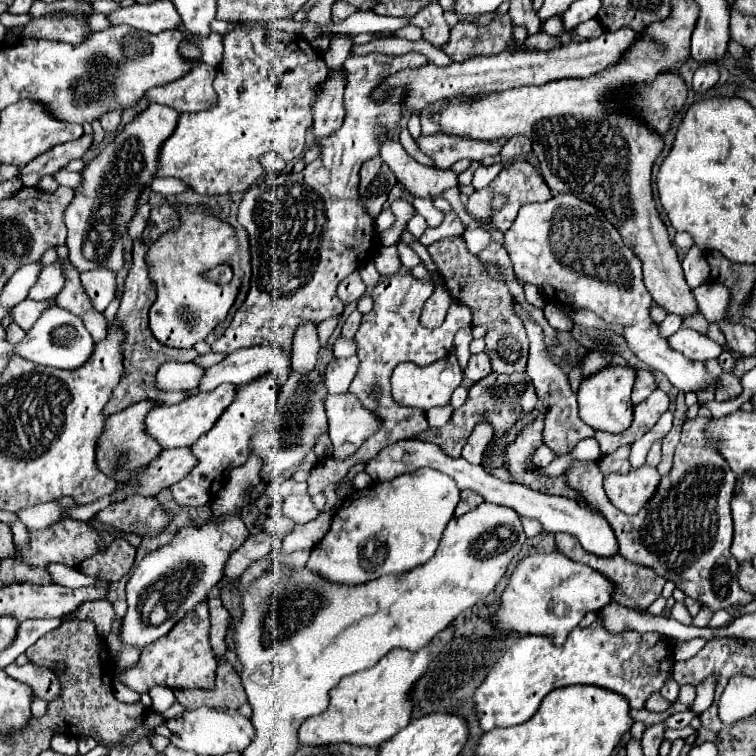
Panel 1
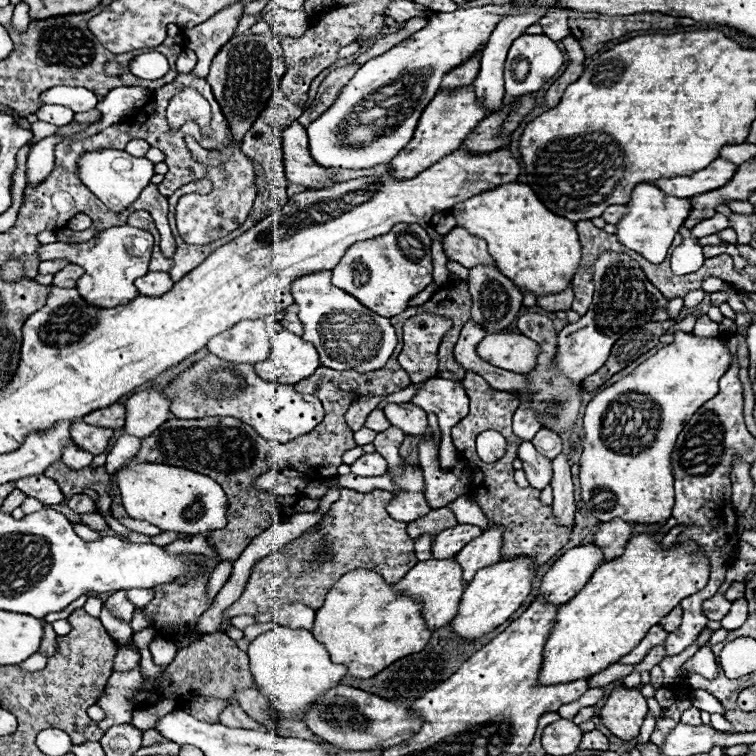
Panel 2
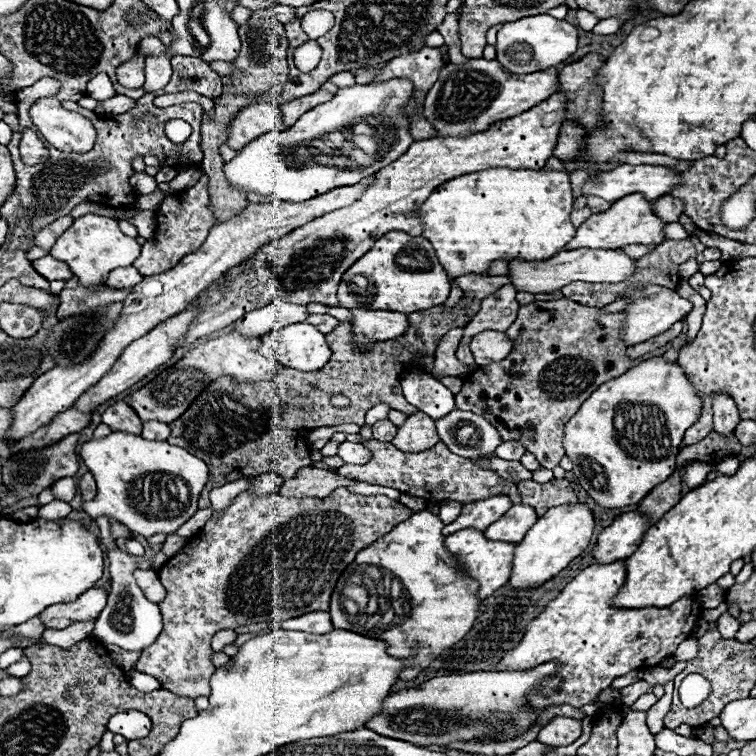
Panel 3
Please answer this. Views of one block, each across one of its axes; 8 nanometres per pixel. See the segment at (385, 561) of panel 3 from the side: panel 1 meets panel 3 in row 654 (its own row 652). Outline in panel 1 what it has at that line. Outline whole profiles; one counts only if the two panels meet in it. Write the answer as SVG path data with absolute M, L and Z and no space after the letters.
M448 626L444 632L434 636L430 644L420 648L420 652L392 650L370 670L340 680L340 684L330 692L328 710L322 712L320 716L308 718L300 726L298 742L302 746L326 746L348 742L352 746L378 748L382 742L386 742L388 738L392 738L396 732L400 732L410 724L408 700L404 700L404 692L412 688L412 684L420 678L420 672L424 672L424 668L428 666L428 660L434 660L436 652L440 652L440 648L450 638L452 628Z

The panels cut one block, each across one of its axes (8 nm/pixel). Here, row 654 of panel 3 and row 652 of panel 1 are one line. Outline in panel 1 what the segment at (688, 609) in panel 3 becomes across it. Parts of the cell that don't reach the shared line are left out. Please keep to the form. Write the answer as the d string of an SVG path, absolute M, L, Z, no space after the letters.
M596 620L588 628L576 626L564 648L552 648L544 636L524 636L490 668L474 692L476 718L482 732L524 724L534 716L542 698L556 688L588 684L612 690L628 700L632 708L644 708L646 698L658 692L664 680L672 678L672 652L662 634L610 634Z

